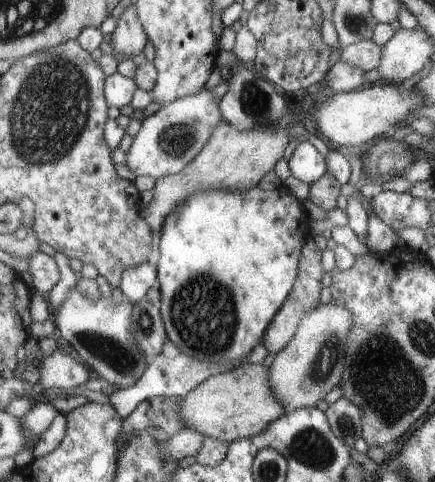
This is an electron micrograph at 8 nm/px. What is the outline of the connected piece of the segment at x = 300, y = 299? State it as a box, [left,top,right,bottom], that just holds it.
[262,237,323,355]

